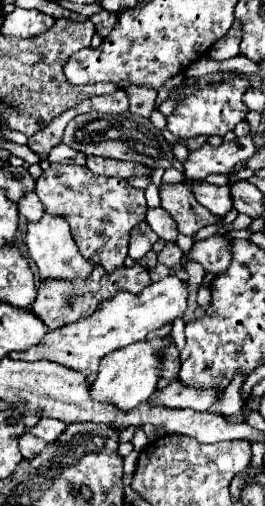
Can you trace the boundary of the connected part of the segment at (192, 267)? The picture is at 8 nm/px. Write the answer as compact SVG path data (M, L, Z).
M189 261L185 265L185 270L189 275L188 287L188 309L184 316L185 322L193 321L195 319L194 311L198 307L197 292L203 281L205 270L199 263Z

